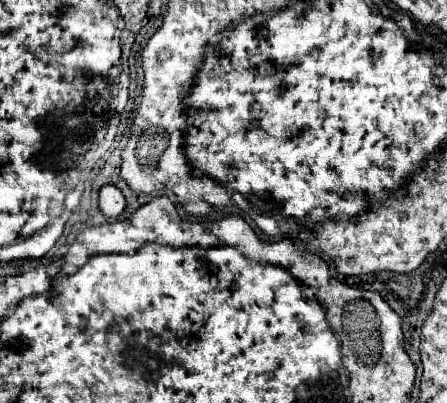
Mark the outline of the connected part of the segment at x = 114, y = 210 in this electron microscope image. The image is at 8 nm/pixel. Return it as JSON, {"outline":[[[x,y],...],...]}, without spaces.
{"outline":[[[104,185],[100,189],[100,199],[98,199],[98,207],[104,215],[108,217],[118,217],[124,207],[126,207],[126,199],[122,195],[122,191],[116,185]]]}

